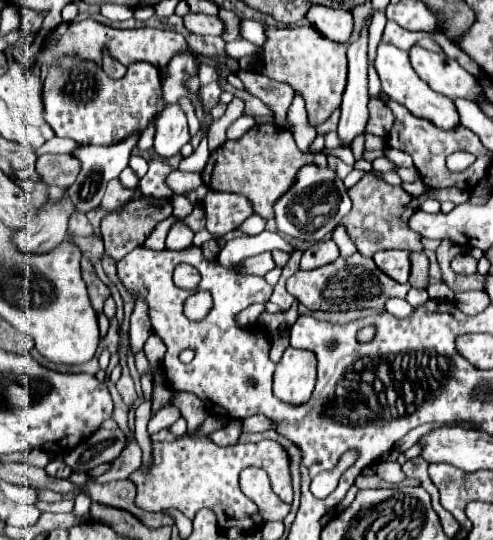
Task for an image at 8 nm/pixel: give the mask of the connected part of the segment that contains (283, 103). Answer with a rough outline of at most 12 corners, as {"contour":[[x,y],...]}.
{"contour":[[239,71],[245,91],[265,101],[277,125],[293,99],[289,83]]}

